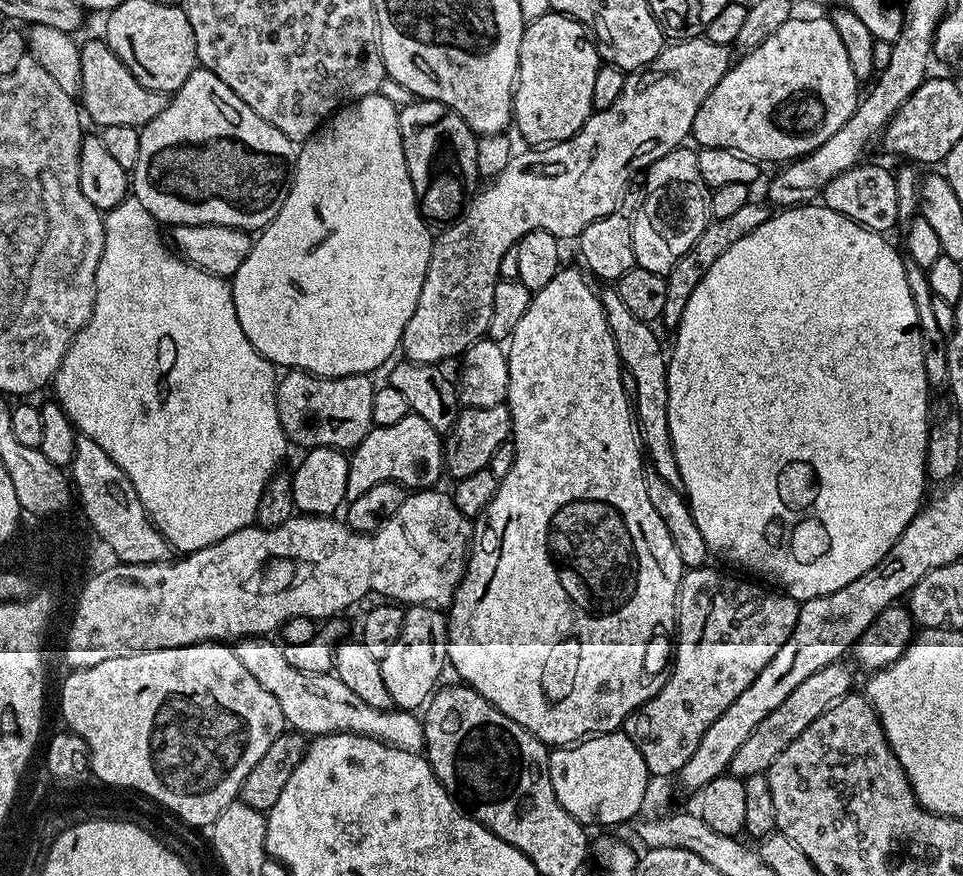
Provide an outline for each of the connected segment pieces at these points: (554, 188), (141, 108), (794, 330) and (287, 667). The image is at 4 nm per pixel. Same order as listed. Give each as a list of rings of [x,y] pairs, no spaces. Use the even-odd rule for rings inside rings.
[[[706,38],[677,39],[663,48],[658,54],[658,58],[654,58],[654,62],[650,62],[645,68],[640,68],[636,72],[627,73],[624,78],[624,89],[622,94],[618,94],[618,99],[611,106],[606,106],[606,110],[593,111],[587,122],[582,126],[582,130],[578,130],[578,134],[574,134],[568,140],[563,140],[557,144],[536,146],[531,150],[524,150],[528,152],[517,151],[506,166],[506,170],[499,172],[491,182],[485,183],[488,185],[485,188],[483,185],[473,195],[472,199],[468,201],[468,207],[441,231],[444,233],[441,236],[437,235],[433,239],[430,266],[426,270],[426,278],[422,282],[422,294],[418,294],[418,306],[414,306],[414,314],[410,314],[410,322],[406,322],[406,330],[400,339],[399,351],[402,356],[404,352],[403,359],[413,364],[435,364],[440,366],[445,363],[443,360],[452,360],[455,356],[455,360],[463,357],[473,343],[485,339],[490,326],[490,314],[494,310],[494,286],[496,281],[500,279],[500,263],[506,254],[506,250],[515,248],[517,242],[523,236],[530,234],[530,230],[546,230],[558,238],[565,238],[564,236],[579,237],[580,232],[586,230],[586,226],[590,226],[590,222],[598,222],[598,218],[606,218],[612,212],[617,211],[621,207],[620,195],[623,194],[624,187],[631,182],[632,175],[635,172],[637,174],[643,173],[651,164],[658,162],[658,158],[662,158],[662,154],[670,154],[670,150],[681,147],[691,137],[694,114],[698,114],[698,110],[702,106],[702,102],[706,102],[710,90],[714,90],[714,86],[718,86],[718,82],[722,82],[722,78],[732,67],[734,63],[732,52],[733,49],[729,45],[710,42]]]
[[[103,39],[83,41],[80,62],[82,86],[78,100],[87,119],[89,116],[97,129],[106,126],[134,126],[141,129],[158,118],[158,114],[168,105],[169,97],[142,86],[142,82],[138,82],[138,78],[134,78],[134,74],[122,66],[122,58],[118,58],[118,54],[114,54],[114,50],[110,50]]]
[[[805,202],[805,203],[803,203],[803,204],[801,204],[801,205],[799,205],[799,206],[797,206],[797,207],[794,207],[794,208],[786,208],[786,209],[783,209],[783,210],[780,210],[780,211],[777,211],[777,212],[776,212],[776,213],[775,213],[775,214],[772,214],[772,215],[769,215],[769,217],[768,217],[768,220],[767,220],[767,221],[766,221],[766,222],[762,222],[762,226],[758,226],[758,230],[754,230],[754,234],[746,234],[746,238],[738,238],[738,242],[734,242],[734,246],[730,246],[730,250],[726,250],[726,254],[722,254],[722,258],[718,258],[718,259],[717,259],[717,260],[716,260],[716,261],[715,261],[715,262],[714,262],[714,266],[710,266],[710,270],[706,270],[706,278],[702,278],[702,282],[698,282],[698,286],[694,286],[694,294],[690,294],[690,302],[686,302],[686,310],[682,310],[682,318],[681,318],[681,319],[680,319],[680,322],[679,322],[679,324],[677,324],[677,325],[676,325],[676,327],[675,327],[675,329],[674,329],[674,335],[676,335],[676,345],[674,345],[674,346],[673,346],[673,348],[670,348],[670,355],[669,355],[669,356],[668,356],[668,357],[667,357],[667,362],[668,362],[668,389],[669,389],[669,390],[670,390],[670,402],[669,402],[669,403],[668,403],[668,417],[669,417],[669,418],[670,418],[670,438],[671,438],[671,439],[672,439],[672,445],[673,445],[673,446],[674,446],[674,454],[675,454],[675,455],[676,455],[676,461],[677,461],[677,462],[678,462],[678,470],[682,470],[682,482],[683,482],[683,483],[684,483],[684,491],[683,491],[683,493],[684,493],[684,495],[685,495],[685,497],[686,497],[686,499],[687,499],[687,501],[688,501],[688,505],[689,505],[689,506],[690,506],[690,510],[691,510],[691,511],[692,511],[692,513],[693,513],[693,514],[694,514],[694,522],[698,522],[698,530],[702,530],[702,538],[706,538],[706,546],[707,546],[707,547],[708,547],[708,551],[709,551],[709,553],[711,553],[711,555],[712,555],[712,556],[713,556],[713,557],[716,557],[716,556],[721,556],[721,558],[722,558],[722,559],[724,559],[724,560],[729,560],[729,562],[730,562],[730,563],[732,563],[732,564],[737,564],[737,566],[738,566],[738,567],[740,567],[740,568],[745,568],[745,570],[746,570],[746,571],[748,571],[748,572],[753,572],[753,574],[752,574],[752,573],[748,573],[748,574],[751,574],[751,575],[752,575],[752,576],[753,576],[753,577],[756,577],[756,576],[765,576],[765,578],[766,578],[766,579],[768,579],[768,580],[773,580],[773,582],[774,582],[774,583],[776,583],[776,584],[773,584],[773,585],[776,585],[776,586],[778,586],[778,588],[779,588],[779,591],[781,591],[781,592],[783,592],[783,593],[784,593],[784,595],[786,595],[786,596],[791,596],[791,597],[792,597],[792,599],[793,599],[793,600],[795,600],[795,601],[797,601],[797,602],[803,602],[803,601],[805,601],[805,600],[809,600],[809,599],[810,599],[810,598],[818,598],[818,597],[819,597],[819,596],[821,596],[821,595],[822,595],[822,594],[834,594],[834,590],[842,590],[842,586],[850,586],[850,582],[854,582],[854,578],[862,578],[862,574],[866,574],[866,570],[870,570],[870,569],[871,569],[871,568],[874,568],[874,567],[876,567],[876,565],[878,565],[878,564],[880,564],[880,563],[881,563],[881,562],[882,562],[882,558],[883,558],[883,557],[884,557],[884,556],[885,556],[885,554],[887,554],[887,553],[888,553],[888,551],[889,551],[889,550],[890,550],[890,546],[894,546],[894,542],[898,542],[898,538],[899,538],[899,537],[900,537],[900,535],[901,535],[901,534],[902,534],[902,530],[906,530],[906,526],[907,526],[907,525],[908,525],[908,524],[909,524],[909,523],[910,523],[910,521],[912,521],[912,519],[914,519],[914,517],[915,517],[915,516],[916,516],[916,513],[917,513],[917,512],[919,512],[919,511],[920,511],[920,509],[921,509],[921,507],[922,507],[922,501],[923,501],[923,500],[924,500],[924,499],[925,499],[925,497],[924,497],[924,498],[923,498],[923,496],[924,496],[924,484],[925,484],[925,485],[926,485],[926,469],[925,469],[925,466],[924,466],[924,463],[925,463],[925,462],[926,462],[926,454],[927,454],[927,453],[928,453],[928,429],[929,429],[929,427],[930,427],[930,415],[929,415],[929,416],[928,416],[928,391],[930,391],[930,385],[929,385],[929,382],[928,382],[928,379],[927,379],[927,378],[926,378],[926,366],[925,366],[925,365],[924,365],[924,363],[923,363],[923,362],[922,362],[922,338],[921,338],[921,337],[920,337],[920,328],[919,328],[919,326],[917,326],[917,325],[916,325],[916,323],[917,323],[917,322],[918,322],[918,314],[917,314],[917,313],[916,313],[916,311],[915,311],[915,310],[914,310],[914,298],[913,298],[913,297],[912,297],[912,295],[911,295],[911,294],[910,294],[910,285],[909,285],[909,284],[907,284],[907,282],[906,282],[906,270],[905,270],[905,269],[904,269],[904,265],[905,265],[905,263],[906,263],[906,260],[905,260],[905,257],[904,257],[904,256],[903,256],[903,255],[901,255],[901,253],[900,253],[900,252],[899,252],[899,251],[898,251],[898,248],[897,248],[897,252],[898,252],[898,253],[896,253],[896,248],[895,248],[895,246],[894,246],[894,245],[892,245],[892,244],[891,244],[891,242],[890,242],[890,241],[888,241],[888,238],[885,238],[885,237],[884,237],[884,236],[883,236],[883,235],[881,235],[881,233],[878,233],[878,232],[871,232],[871,230],[869,230],[869,229],[868,229],[868,228],[864,228],[864,227],[862,227],[862,226],[861,226],[861,225],[860,225],[860,224],[855,224],[855,222],[853,222],[853,221],[852,221],[852,220],[851,220],[851,219],[850,219],[850,218],[846,218],[846,217],[845,217],[845,216],[843,216],[843,215],[842,215],[842,214],[838,214],[838,213],[837,213],[837,212],[835,212],[835,211],[834,211],[834,210],[830,210],[830,209],[829,209],[829,208],[826,208],[826,207],[824,207],[824,205],[823,205],[823,203],[820,203],[820,202]]]
[[[241,638],[235,641],[234,651],[238,662],[242,662],[242,666],[278,699],[285,723],[291,729],[303,732],[306,736],[358,733],[408,752],[420,752],[424,748],[423,721],[415,713],[397,708],[378,711],[376,707],[367,705],[362,698],[356,697],[335,673],[312,675],[296,670],[290,662],[286,662],[283,647],[279,643],[271,644],[270,641],[268,638]]]

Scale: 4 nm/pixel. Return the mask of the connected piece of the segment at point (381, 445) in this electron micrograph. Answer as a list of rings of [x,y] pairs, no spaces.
[[[409,414],[402,422],[385,428],[373,427],[362,442],[351,449],[346,478],[346,501],[362,498],[366,490],[378,486],[378,482],[394,482],[408,490],[428,490],[436,484],[444,472],[444,445],[441,433],[426,422],[426,418]]]

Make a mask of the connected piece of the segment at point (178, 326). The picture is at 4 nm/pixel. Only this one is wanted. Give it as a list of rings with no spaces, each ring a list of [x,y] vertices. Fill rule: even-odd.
[[[135,198],[126,199],[120,203],[117,208],[107,209],[107,211],[103,213],[103,218],[104,249],[102,250],[102,258],[98,262],[98,270],[96,271],[94,310],[86,322],[86,326],[70,342],[70,346],[66,350],[66,358],[62,358],[62,366],[58,366],[56,379],[54,381],[54,389],[56,388],[54,400],[55,403],[59,404],[60,409],[68,415],[68,421],[72,423],[72,427],[76,429],[77,433],[94,438],[94,442],[98,442],[98,446],[102,446],[102,450],[106,450],[106,454],[110,454],[110,458],[114,458],[114,462],[118,462],[118,466],[124,471],[126,478],[130,478],[134,490],[138,490],[138,498],[142,502],[142,506],[147,510],[148,516],[152,519],[152,523],[155,524],[156,528],[164,535],[164,540],[167,544],[175,549],[175,551],[177,548],[177,553],[180,554],[197,552],[206,546],[210,546],[214,542],[222,542],[222,538],[226,538],[238,530],[249,527],[249,525],[255,521],[258,502],[262,498],[262,494],[266,490],[270,478],[275,476],[278,469],[283,465],[280,463],[283,462],[284,455],[287,454],[288,448],[290,449],[290,441],[287,434],[282,430],[282,422],[278,418],[278,406],[276,405],[278,372],[267,358],[262,354],[258,354],[258,350],[254,350],[250,338],[246,338],[246,334],[242,334],[242,322],[238,322],[238,314],[234,310],[231,283],[223,276],[215,276],[206,270],[202,270],[198,266],[194,266],[190,261],[182,259],[179,254],[173,251],[166,243],[165,237],[164,240],[160,237],[160,231],[162,231],[161,225],[150,214],[150,210],[146,210],[146,206],[142,206],[142,202],[138,202]]]

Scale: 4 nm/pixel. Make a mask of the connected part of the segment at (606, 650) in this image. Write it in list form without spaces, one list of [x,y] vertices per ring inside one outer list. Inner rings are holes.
[[[561,267],[560,272],[554,274],[554,278],[550,278],[550,286],[542,286],[542,290],[534,293],[530,306],[526,306],[526,314],[522,314],[522,319],[519,320],[518,326],[514,326],[512,335],[507,341],[509,388],[506,403],[512,415],[512,434],[510,439],[514,446],[514,466],[511,467],[510,474],[506,474],[506,478],[502,478],[497,483],[496,493],[491,502],[480,511],[479,516],[475,517],[472,524],[472,538],[464,577],[460,579],[460,584],[456,587],[456,592],[452,595],[451,605],[446,612],[448,617],[448,664],[451,671],[453,668],[460,675],[457,677],[463,683],[474,689],[482,698],[486,698],[495,708],[502,710],[502,714],[506,714],[514,722],[518,722],[518,726],[522,726],[527,732],[539,738],[543,744],[549,746],[571,746],[590,736],[617,731],[637,708],[642,707],[654,694],[658,694],[658,690],[662,690],[665,682],[666,665],[674,652],[677,617],[676,601],[680,595],[680,583],[686,571],[682,558],[678,558],[678,550],[674,546],[674,538],[670,538],[670,530],[666,530],[666,522],[662,522],[662,518],[658,518],[658,510],[654,510],[654,506],[650,506],[650,494],[646,494],[646,482],[644,481],[646,460],[642,455],[642,445],[638,439],[638,428],[634,423],[634,408],[630,403],[629,393],[626,391],[626,376],[622,371],[620,355],[614,346],[614,338],[610,334],[610,326],[606,322],[604,307],[600,301],[597,289],[594,290],[588,285],[589,277],[579,267],[577,268]]]

